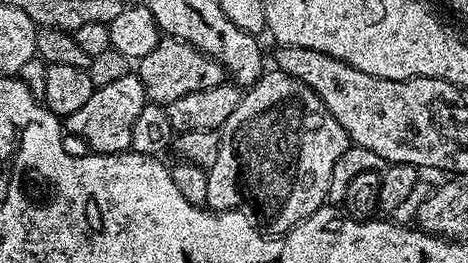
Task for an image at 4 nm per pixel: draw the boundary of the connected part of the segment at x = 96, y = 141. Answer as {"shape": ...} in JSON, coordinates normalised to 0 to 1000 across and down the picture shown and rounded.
{"shape":[[[291,278],[254,289],[239,319],[220,319],[201,338],[194,380],[177,395],[152,441],[135,452],[135,494],[141,513],[158,510],[184,540],[201,586],[263,586],[280,559],[280,487],[288,487],[288,452],[314,395],[310,338]]]}

